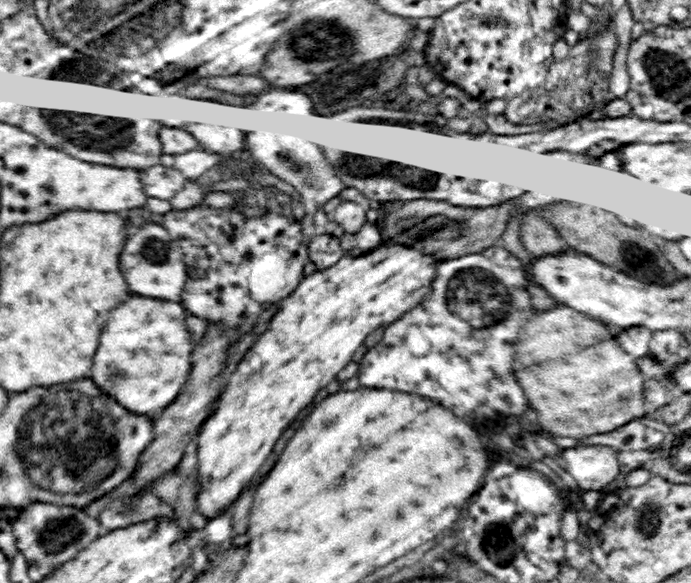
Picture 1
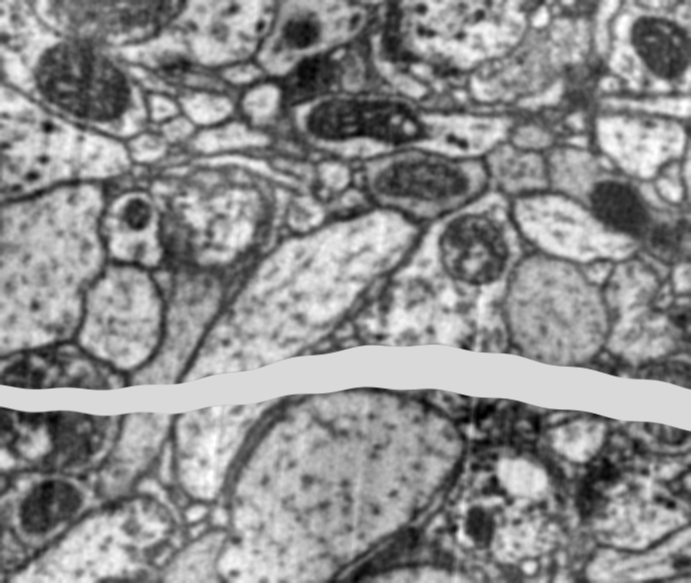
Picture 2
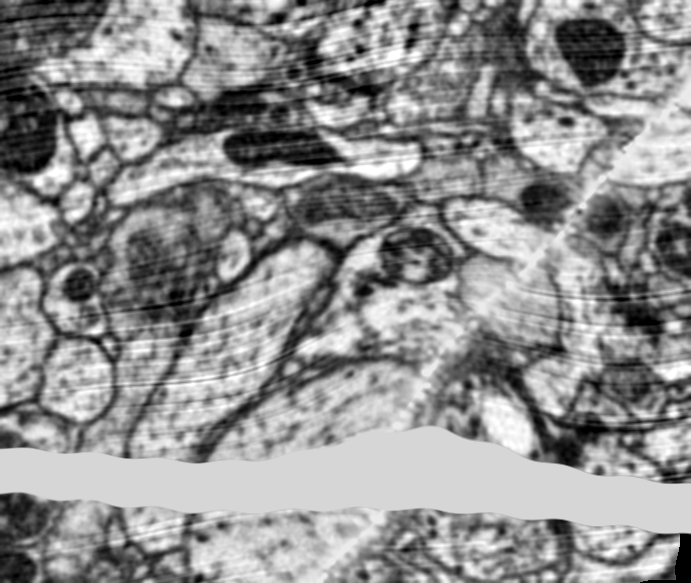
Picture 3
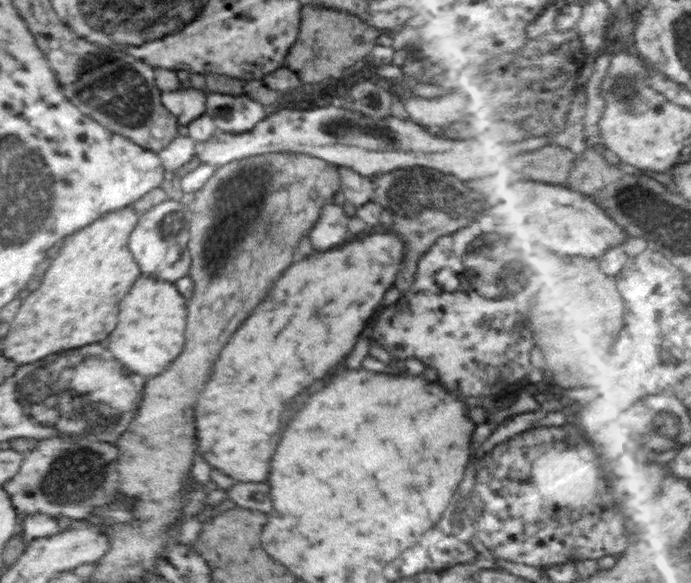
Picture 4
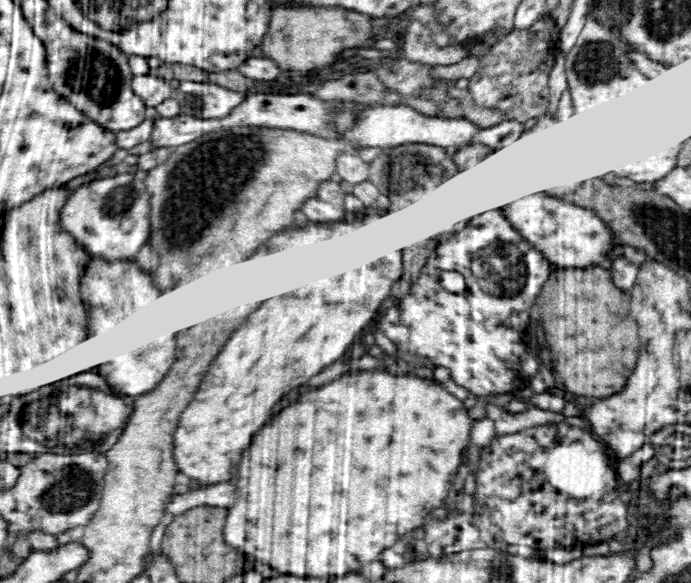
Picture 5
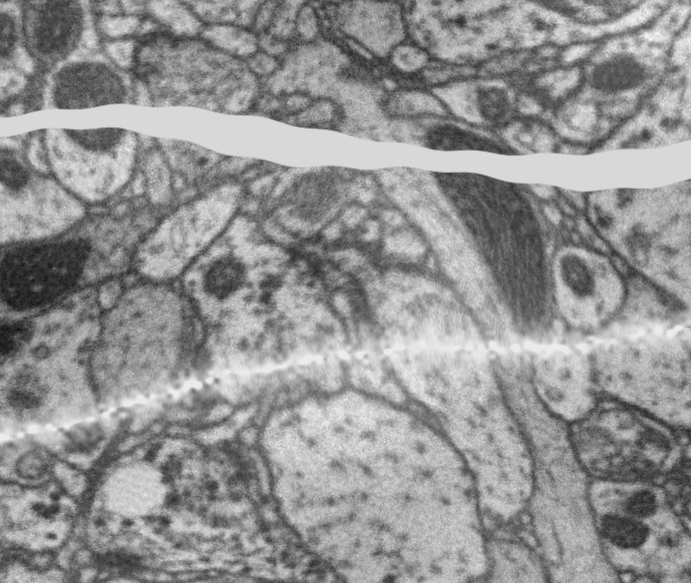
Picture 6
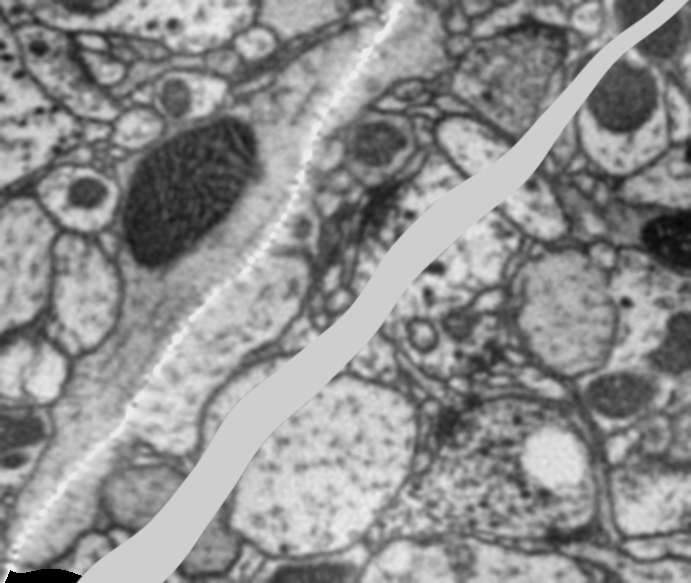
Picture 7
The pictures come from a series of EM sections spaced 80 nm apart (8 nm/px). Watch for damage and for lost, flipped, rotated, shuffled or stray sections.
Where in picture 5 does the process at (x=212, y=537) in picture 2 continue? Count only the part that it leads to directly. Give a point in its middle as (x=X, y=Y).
(x=199, y=529)

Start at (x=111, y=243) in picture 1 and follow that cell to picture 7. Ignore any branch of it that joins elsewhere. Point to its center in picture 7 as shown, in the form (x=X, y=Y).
(x=4, y=271)

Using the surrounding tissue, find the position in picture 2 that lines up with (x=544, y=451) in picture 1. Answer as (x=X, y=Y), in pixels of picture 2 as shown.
(x=525, y=432)

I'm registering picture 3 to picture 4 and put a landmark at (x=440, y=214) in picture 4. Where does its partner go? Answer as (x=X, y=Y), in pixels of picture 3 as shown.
(x=352, y=215)

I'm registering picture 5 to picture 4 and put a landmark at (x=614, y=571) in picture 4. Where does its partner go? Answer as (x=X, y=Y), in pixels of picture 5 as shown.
(x=618, y=554)

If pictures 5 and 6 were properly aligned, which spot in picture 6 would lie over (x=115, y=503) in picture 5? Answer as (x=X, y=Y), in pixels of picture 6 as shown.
(x=582, y=538)

